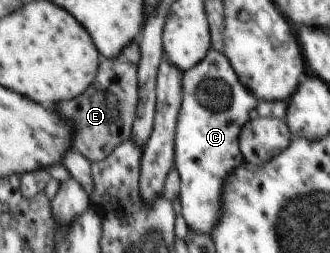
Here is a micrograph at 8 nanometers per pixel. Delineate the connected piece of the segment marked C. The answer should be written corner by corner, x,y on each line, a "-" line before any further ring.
213,47
199,64
184,71
182,77
183,100
174,140
181,214
190,230
209,235
220,216
224,180
244,162
239,150
239,135
259,100
239,82
229,61

